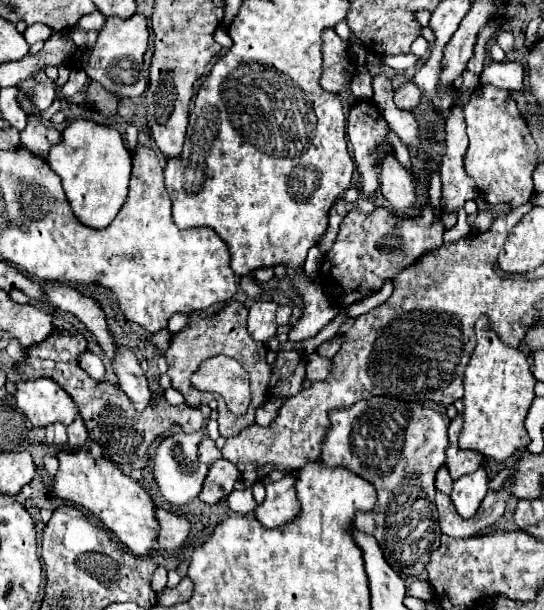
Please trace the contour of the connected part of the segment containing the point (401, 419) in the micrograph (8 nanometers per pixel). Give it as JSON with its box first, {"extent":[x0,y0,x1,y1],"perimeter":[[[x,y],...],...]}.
{"extent":[320,396,450,576],"perimeter":[[[372,396],[370,400],[360,400],[352,408],[332,410],[330,412],[330,432],[322,444],[320,460],[326,466],[344,466],[356,472],[358,476],[370,480],[378,490],[376,508],[370,514],[358,514],[354,520],[356,530],[372,534],[388,564],[402,576],[418,576],[424,572],[428,564],[428,556],[440,546],[440,522],[438,510],[434,504],[436,472],[446,464],[446,448],[448,448],[448,424],[450,418],[446,414],[444,404],[424,400],[424,402],[404,402],[388,396]]]}

